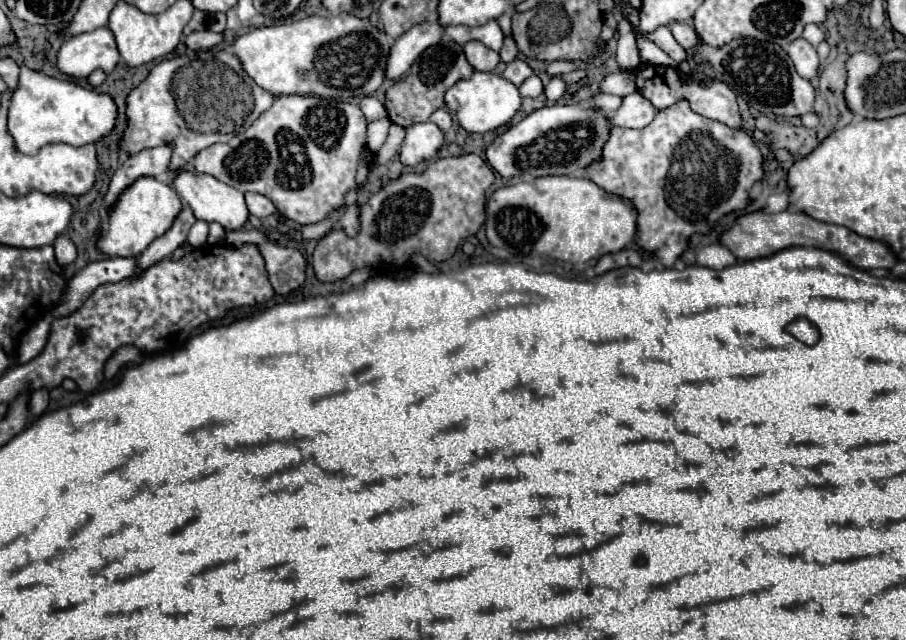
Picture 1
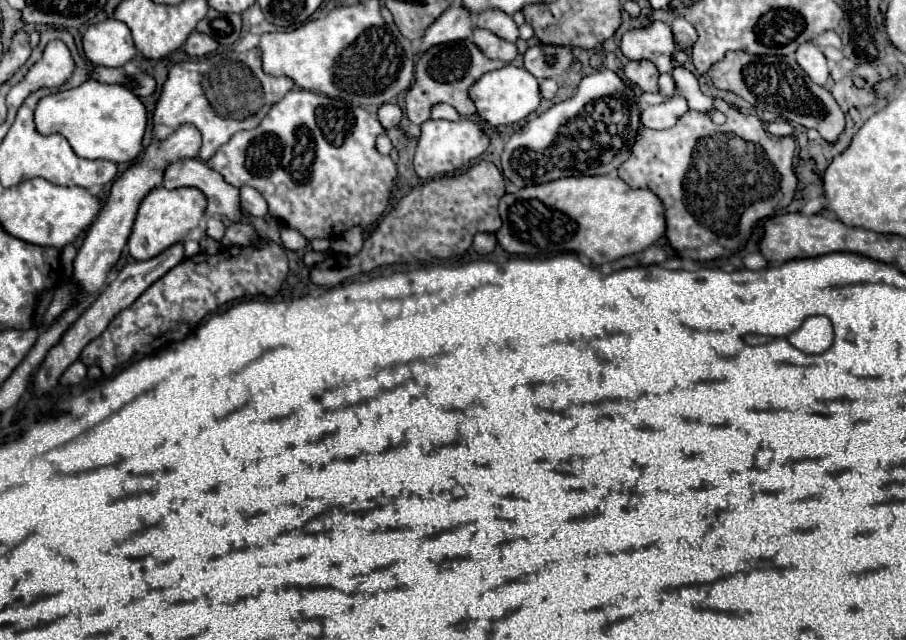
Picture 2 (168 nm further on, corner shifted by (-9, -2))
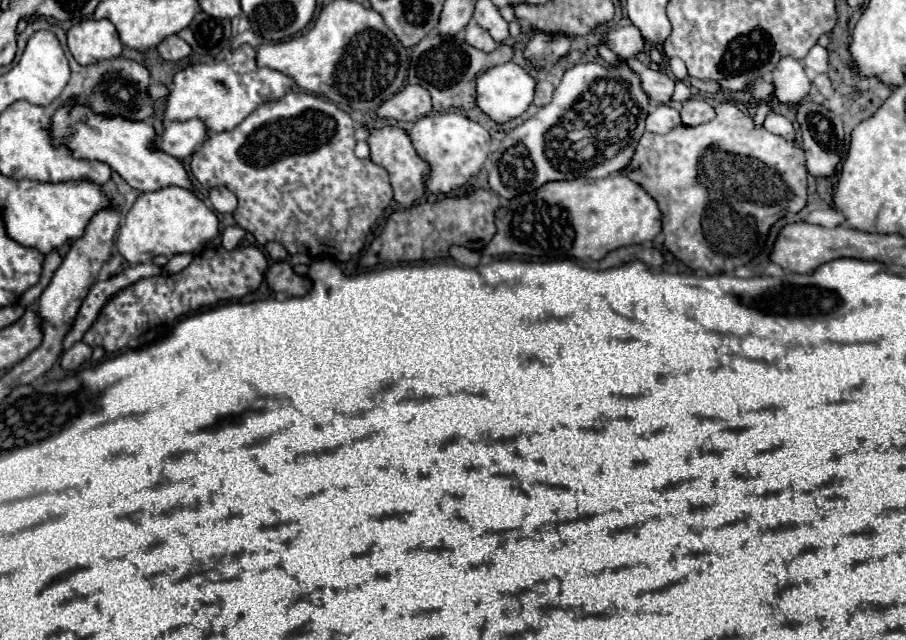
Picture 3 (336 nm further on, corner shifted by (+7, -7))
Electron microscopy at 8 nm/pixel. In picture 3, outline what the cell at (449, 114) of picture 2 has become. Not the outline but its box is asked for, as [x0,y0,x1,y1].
[376,85,432,121]

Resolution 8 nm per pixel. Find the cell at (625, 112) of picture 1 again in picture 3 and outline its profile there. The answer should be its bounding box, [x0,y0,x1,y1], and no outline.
[646,105,680,133]

